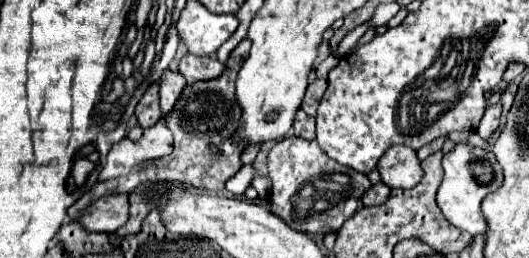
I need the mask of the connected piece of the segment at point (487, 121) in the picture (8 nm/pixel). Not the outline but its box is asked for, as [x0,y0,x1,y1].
[477,103,501,139]

